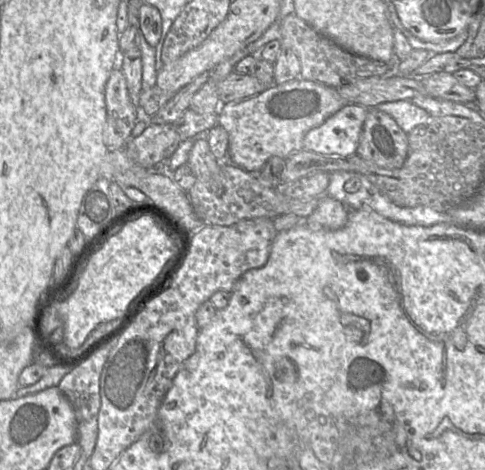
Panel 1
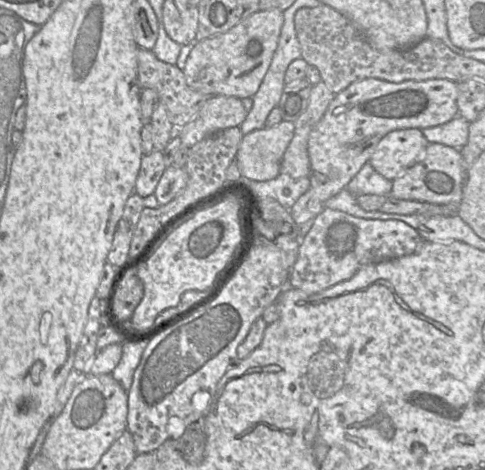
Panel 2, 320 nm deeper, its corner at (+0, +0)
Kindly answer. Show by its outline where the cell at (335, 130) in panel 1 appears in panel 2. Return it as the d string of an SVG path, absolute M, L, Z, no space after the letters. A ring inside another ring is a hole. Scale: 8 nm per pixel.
M420 129L394 130L379 141L368 163L386 179L394 180L423 156L428 144Z

